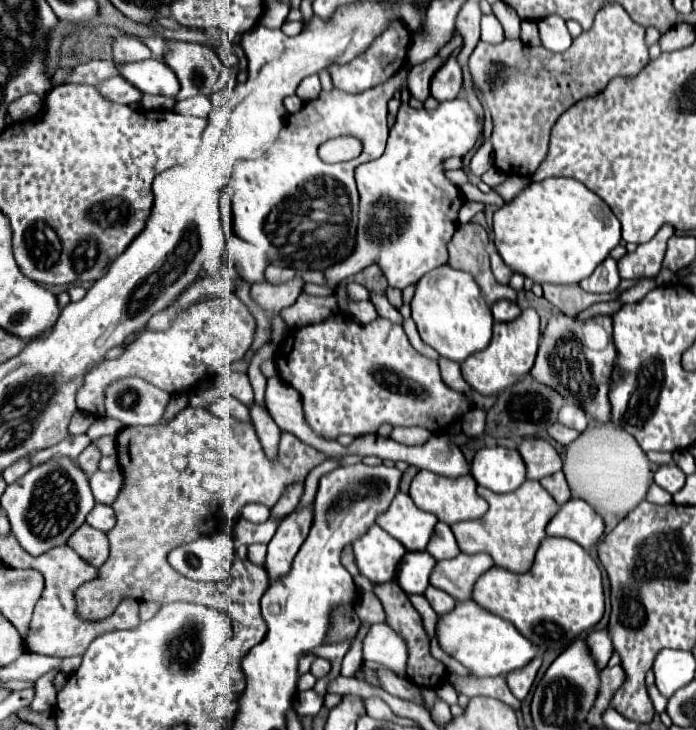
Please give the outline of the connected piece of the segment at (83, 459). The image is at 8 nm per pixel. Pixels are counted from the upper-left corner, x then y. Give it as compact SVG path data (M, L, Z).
M87 446L79 458L77 458L77 464L81 466L81 470L85 470L85 474L93 474L99 470L99 450L95 446Z

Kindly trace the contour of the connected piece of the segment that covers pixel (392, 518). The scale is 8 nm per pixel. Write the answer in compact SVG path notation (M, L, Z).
M397 492L389 510L377 518L377 524L397 538L409 552L423 552L427 548L437 522L437 516L417 508L405 492Z

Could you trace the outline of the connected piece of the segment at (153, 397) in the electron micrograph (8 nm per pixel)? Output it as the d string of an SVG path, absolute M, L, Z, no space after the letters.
M125 378L109 386L105 392L107 416L119 420L123 426L149 426L165 416L171 394L141 380Z

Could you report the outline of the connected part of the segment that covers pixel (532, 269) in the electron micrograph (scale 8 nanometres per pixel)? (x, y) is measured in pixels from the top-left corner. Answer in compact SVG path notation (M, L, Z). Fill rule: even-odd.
M573 178L531 182L515 200L493 214L495 246L505 264L533 282L575 284L593 270L621 242L621 224L611 208L587 186Z

